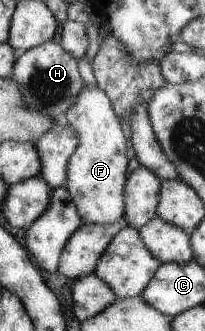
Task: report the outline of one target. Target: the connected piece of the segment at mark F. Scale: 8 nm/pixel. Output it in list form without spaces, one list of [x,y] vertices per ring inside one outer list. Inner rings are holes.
[[[97,84],[85,85],[83,90],[78,92],[76,101],[66,110],[62,119],[75,127],[79,135],[78,145],[67,161],[67,176],[64,185],[68,188],[82,221],[90,224],[117,222],[124,216],[124,190],[128,177],[129,160],[126,156],[128,143],[126,143],[120,119],[114,111],[110,98]]]

